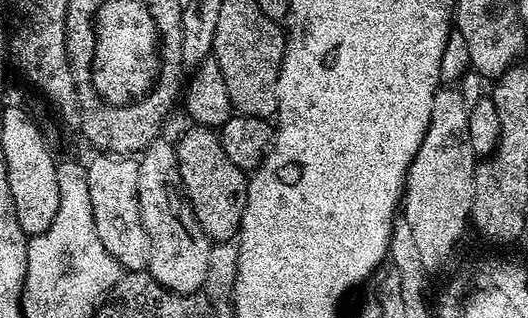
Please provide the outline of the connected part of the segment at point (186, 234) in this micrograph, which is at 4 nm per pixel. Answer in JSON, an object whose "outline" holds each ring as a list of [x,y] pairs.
{"outline":[[[158,137],[140,152],[139,162],[139,213],[143,217],[143,229],[147,229],[151,241],[151,257],[147,268],[150,275],[159,281],[168,291],[180,295],[198,294],[205,286],[207,269],[209,268],[209,249],[211,241],[203,233],[199,221],[185,195],[183,181],[179,177],[177,168],[177,149],[172,142],[168,143],[165,137]]]}

